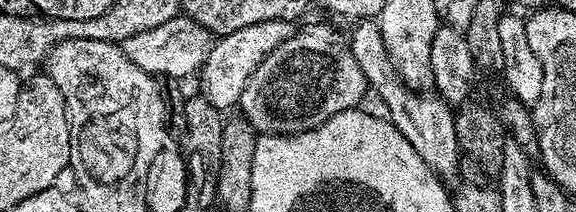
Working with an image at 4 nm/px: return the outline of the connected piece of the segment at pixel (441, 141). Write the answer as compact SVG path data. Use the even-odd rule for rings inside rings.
M362 19L355 25L358 26L351 33L348 33L348 40L352 55L356 55L356 63L360 63L360 71L364 71L367 86L373 92L379 93L384 99L384 103L388 103L389 121L398 128L400 135L404 135L404 139L408 139L408 143L412 143L412 147L416 147L416 155L420 155L420 159L424 159L424 163L428 163L428 167L436 176L449 179L457 171L458 161L460 162L460 150L456 139L456 123L454 122L455 110L433 92L410 89L402 82L402 76L395 71L392 59L384 47L384 39L373 20Z

